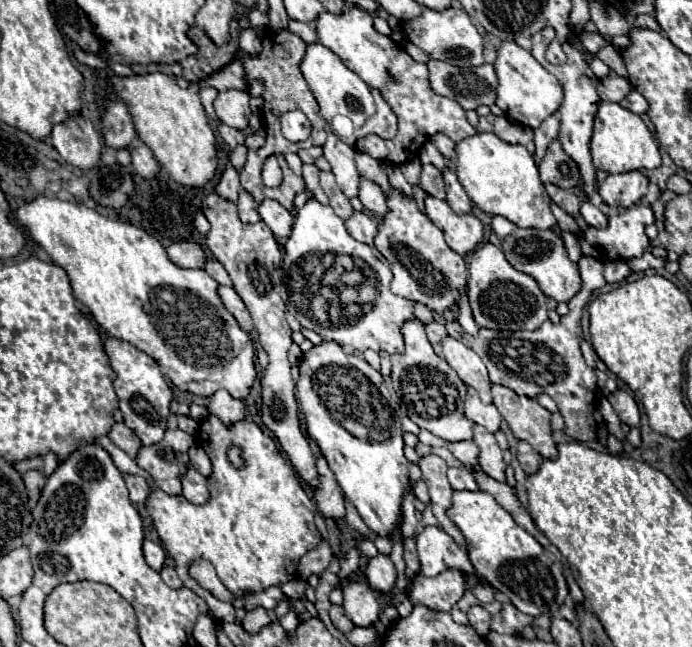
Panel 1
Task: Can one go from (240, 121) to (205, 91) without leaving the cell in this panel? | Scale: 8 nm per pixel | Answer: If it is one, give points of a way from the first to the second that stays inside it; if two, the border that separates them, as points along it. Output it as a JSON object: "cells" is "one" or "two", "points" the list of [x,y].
{"cells":"two","points":[[218,123],[218,117],[216,116],[216,111],[214,110],[213,103],[214,100],[218,97],[219,93]]}

